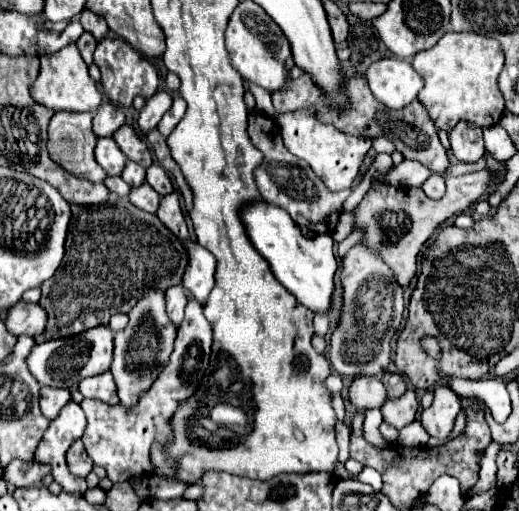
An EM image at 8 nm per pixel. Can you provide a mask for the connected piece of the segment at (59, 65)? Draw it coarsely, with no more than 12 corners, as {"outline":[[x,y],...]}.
{"outline":[[74,44],[40,58],[30,84],[56,112],[92,112],[102,94]]}

